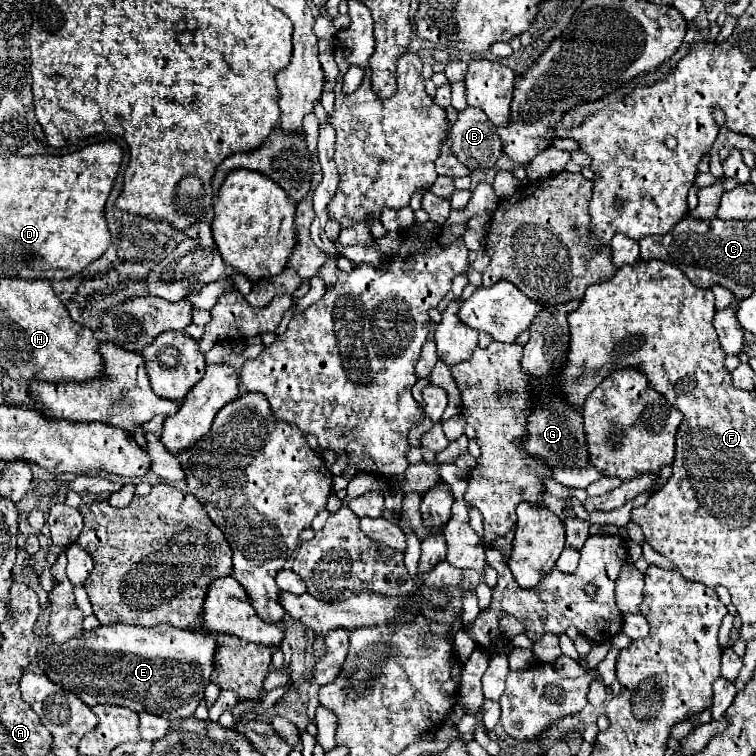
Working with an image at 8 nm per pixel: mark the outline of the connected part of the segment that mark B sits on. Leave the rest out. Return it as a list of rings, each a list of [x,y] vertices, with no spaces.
[[[465,107],[459,111],[447,137],[447,145],[469,169],[487,169],[495,165],[503,153],[497,127],[477,107]]]

